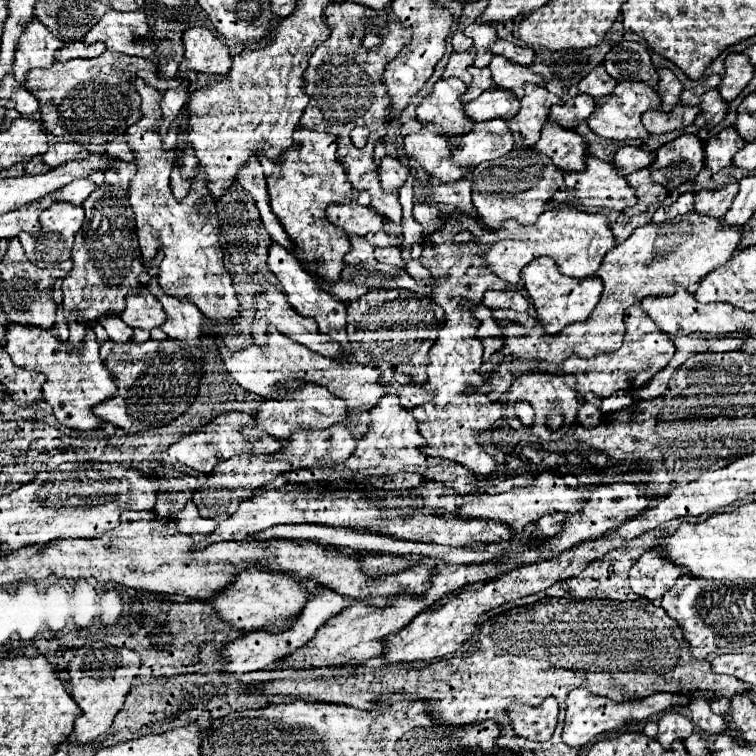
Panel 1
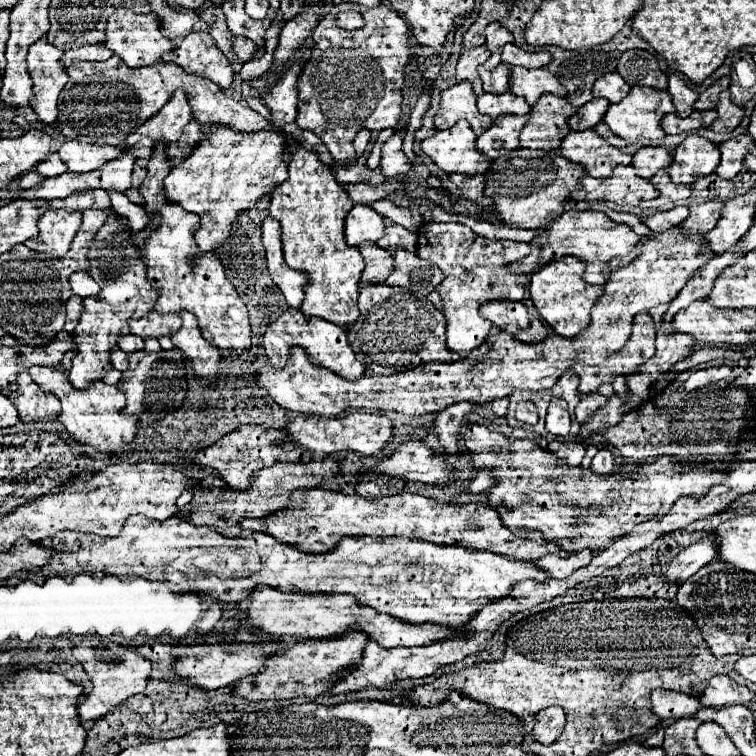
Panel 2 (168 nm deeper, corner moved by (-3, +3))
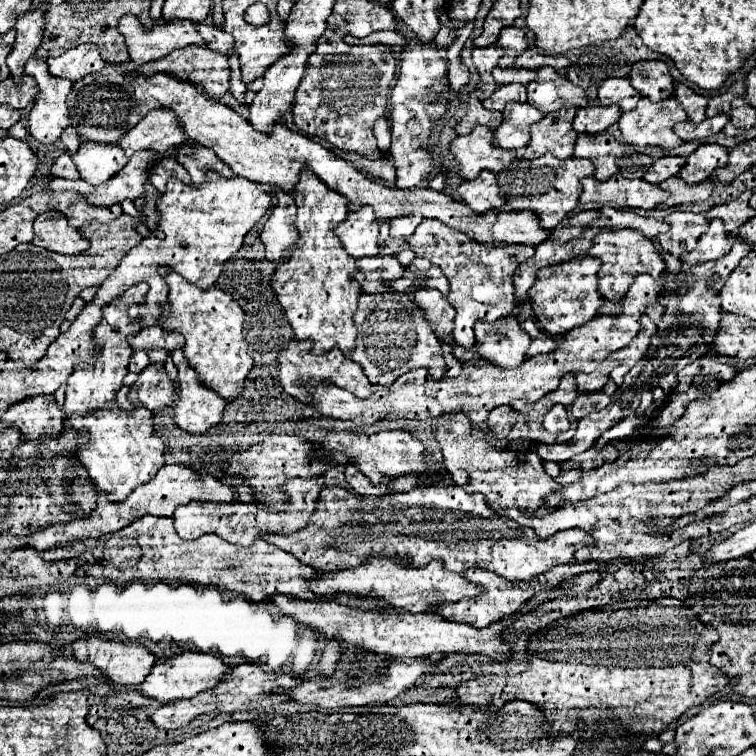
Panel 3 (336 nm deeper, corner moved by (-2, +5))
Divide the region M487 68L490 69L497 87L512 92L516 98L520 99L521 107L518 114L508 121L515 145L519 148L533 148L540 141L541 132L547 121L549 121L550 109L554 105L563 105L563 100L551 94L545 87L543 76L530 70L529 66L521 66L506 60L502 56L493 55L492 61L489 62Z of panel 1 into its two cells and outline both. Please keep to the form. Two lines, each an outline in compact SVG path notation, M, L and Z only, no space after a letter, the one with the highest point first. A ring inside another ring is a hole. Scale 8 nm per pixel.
M493 55L487 68L490 69L497 87L512 92L519 99L524 97L525 84L530 83L545 87L545 80L542 75L530 70L529 66L515 64L502 56Z
M525 84L524 97L520 99L518 114L508 121L515 145L519 148L533 148L545 124L549 121L550 109L563 105L563 100L551 94L546 87Z

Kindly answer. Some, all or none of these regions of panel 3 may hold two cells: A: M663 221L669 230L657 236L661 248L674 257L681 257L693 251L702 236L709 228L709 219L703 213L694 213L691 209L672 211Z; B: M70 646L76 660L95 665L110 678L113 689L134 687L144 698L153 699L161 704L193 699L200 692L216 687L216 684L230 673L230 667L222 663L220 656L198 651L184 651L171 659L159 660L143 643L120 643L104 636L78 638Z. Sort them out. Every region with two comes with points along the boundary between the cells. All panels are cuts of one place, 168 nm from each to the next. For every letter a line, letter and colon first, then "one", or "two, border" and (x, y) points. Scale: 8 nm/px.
A: one
B: two, border (158, 659), (151, 666), (145, 677), (134, 687)

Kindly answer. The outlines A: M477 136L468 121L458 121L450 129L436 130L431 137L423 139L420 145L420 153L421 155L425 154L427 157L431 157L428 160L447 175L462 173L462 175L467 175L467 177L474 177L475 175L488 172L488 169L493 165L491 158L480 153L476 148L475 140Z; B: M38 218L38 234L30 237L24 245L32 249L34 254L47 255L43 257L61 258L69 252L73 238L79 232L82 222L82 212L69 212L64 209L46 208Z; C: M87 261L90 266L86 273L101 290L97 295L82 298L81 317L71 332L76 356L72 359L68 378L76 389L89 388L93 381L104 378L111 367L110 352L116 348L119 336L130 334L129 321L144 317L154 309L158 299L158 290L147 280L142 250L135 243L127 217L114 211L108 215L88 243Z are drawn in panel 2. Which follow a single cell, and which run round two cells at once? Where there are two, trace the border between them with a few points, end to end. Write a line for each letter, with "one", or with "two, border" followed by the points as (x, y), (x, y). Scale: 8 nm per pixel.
A: one
B: one
C: one

